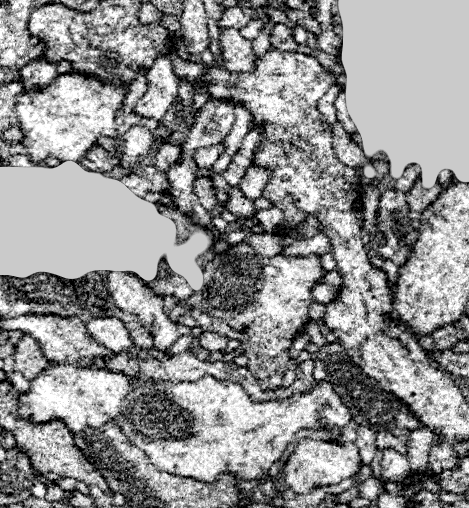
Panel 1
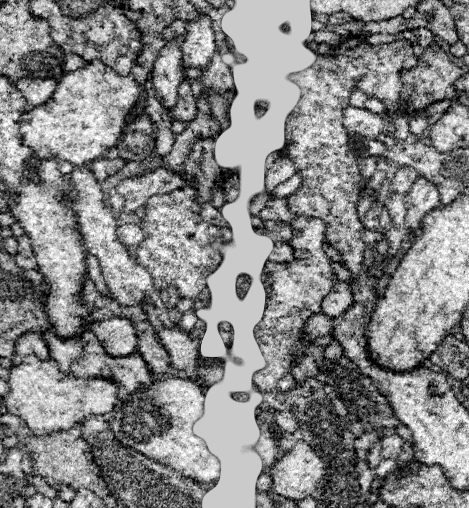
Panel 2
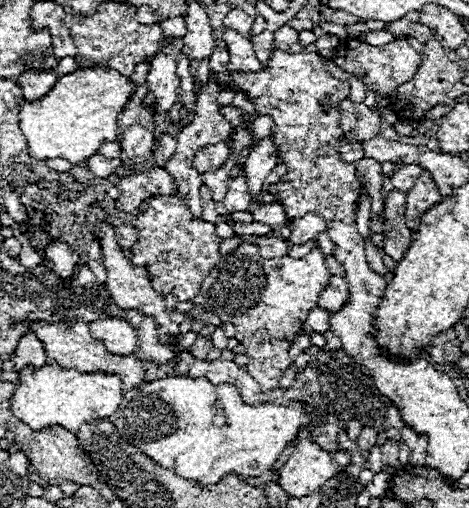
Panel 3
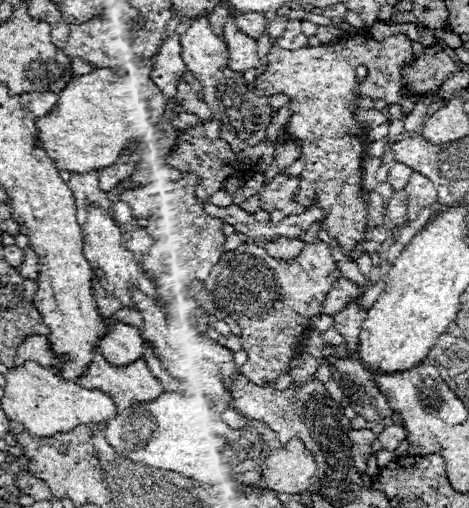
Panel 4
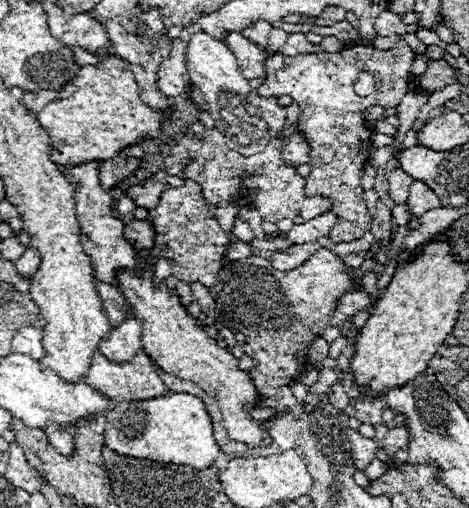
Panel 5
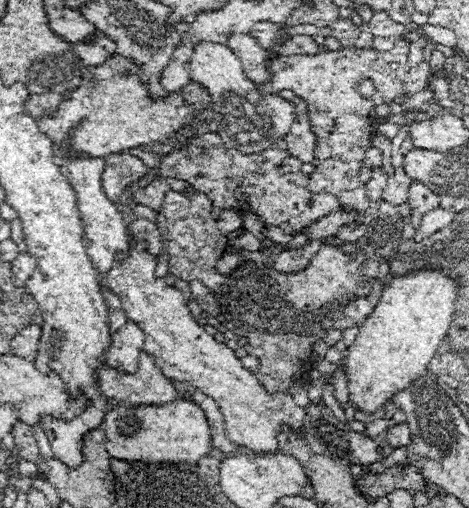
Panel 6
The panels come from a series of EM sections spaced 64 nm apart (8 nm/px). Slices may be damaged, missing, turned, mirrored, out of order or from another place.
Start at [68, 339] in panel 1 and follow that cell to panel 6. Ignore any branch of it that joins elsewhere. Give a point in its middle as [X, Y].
[148, 387]

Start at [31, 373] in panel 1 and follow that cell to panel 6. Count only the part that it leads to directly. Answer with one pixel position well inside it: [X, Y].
[25, 345]

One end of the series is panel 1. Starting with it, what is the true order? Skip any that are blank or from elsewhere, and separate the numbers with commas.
1, 3, 2, 4, 5, 6

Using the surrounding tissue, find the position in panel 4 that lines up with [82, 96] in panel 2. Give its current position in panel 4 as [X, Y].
[84, 103]

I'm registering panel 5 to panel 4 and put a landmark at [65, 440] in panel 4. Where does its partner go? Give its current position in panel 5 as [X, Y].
[63, 433]

